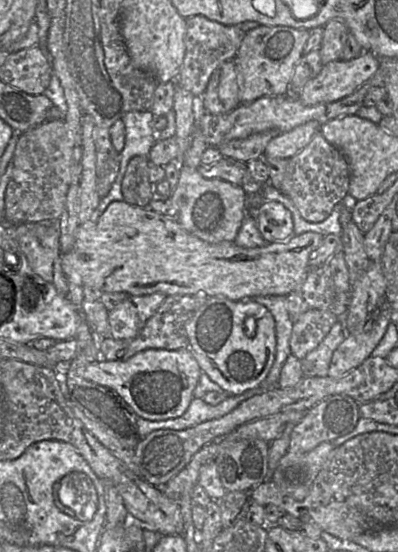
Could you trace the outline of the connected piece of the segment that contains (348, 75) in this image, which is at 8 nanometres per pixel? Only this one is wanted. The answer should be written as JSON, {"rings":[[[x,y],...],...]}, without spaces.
{"rings":[[[362,52],[352,60],[324,64],[319,74],[303,87],[299,100],[304,105],[316,105],[349,96],[377,72],[379,61],[374,54]]]}

